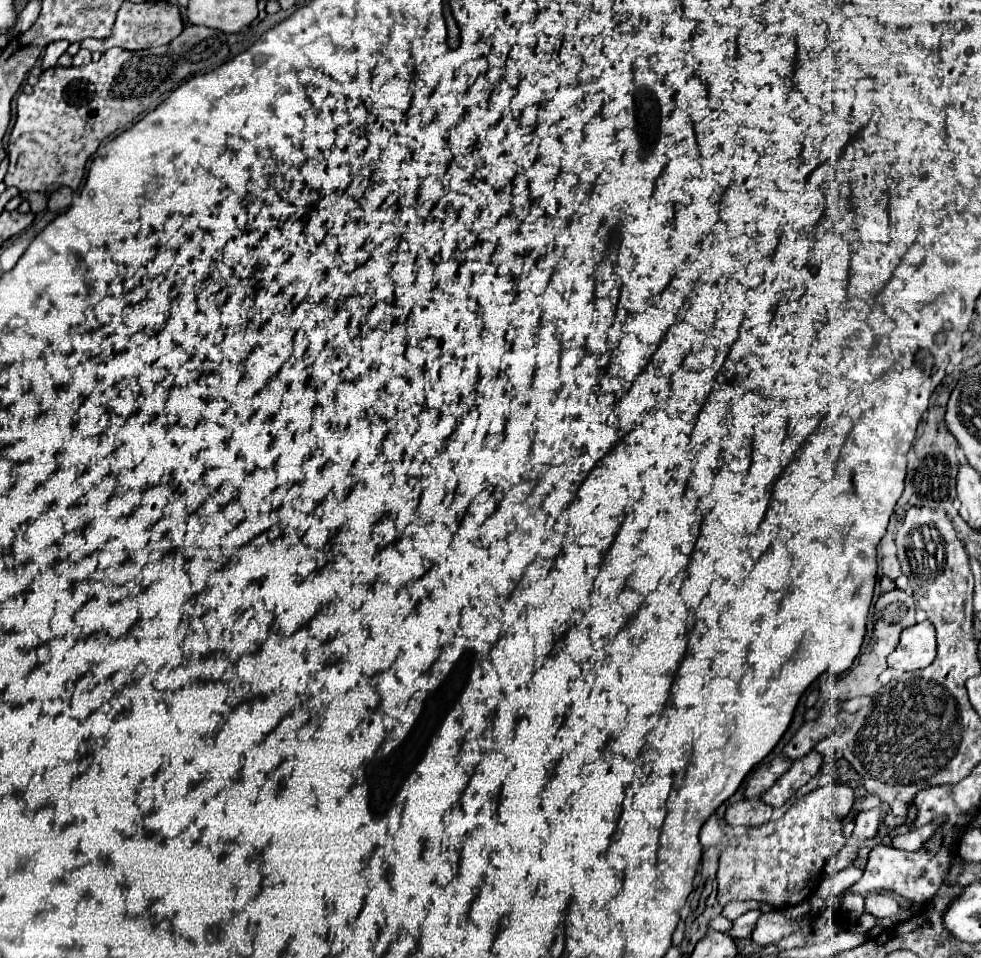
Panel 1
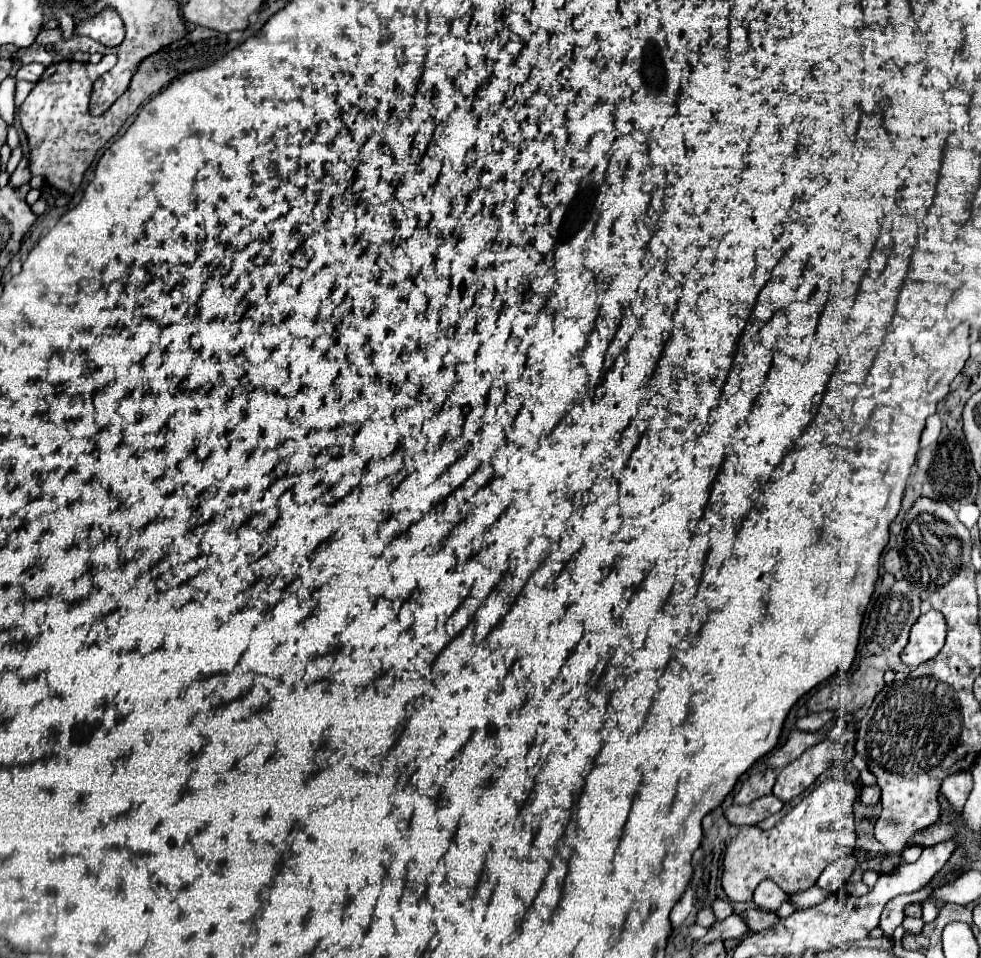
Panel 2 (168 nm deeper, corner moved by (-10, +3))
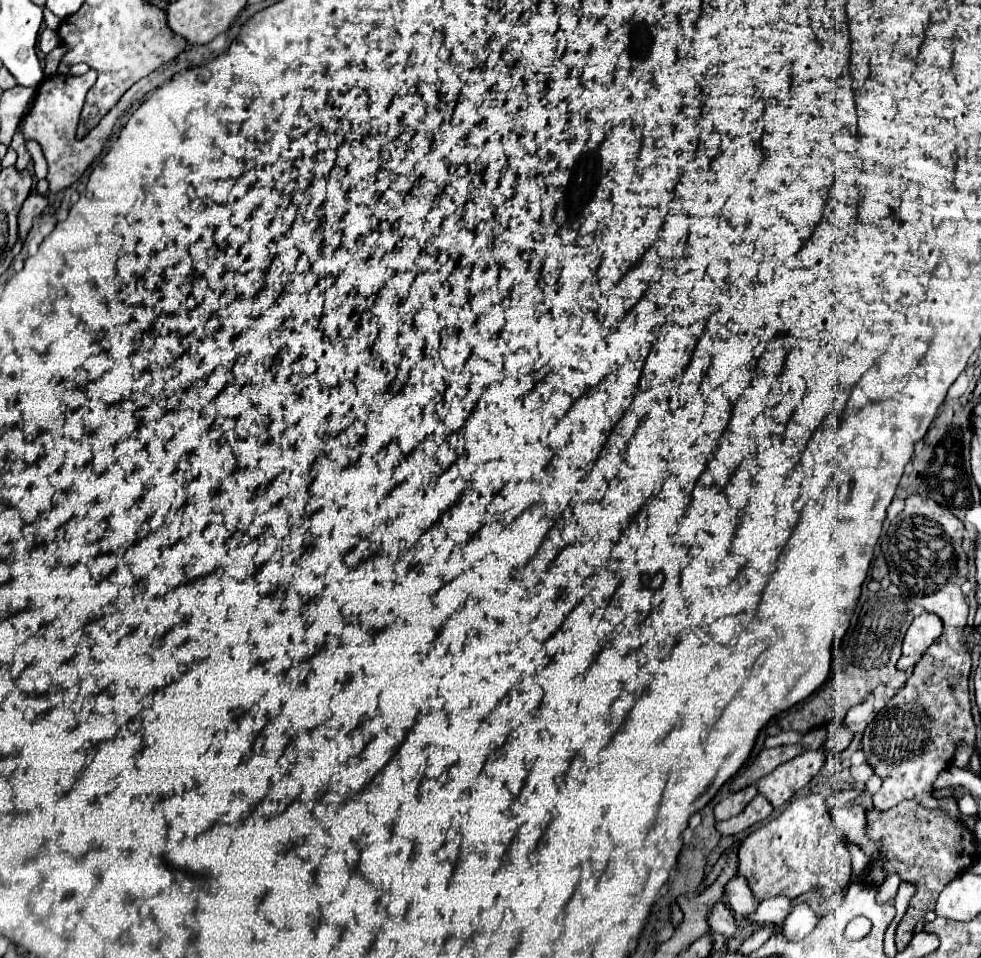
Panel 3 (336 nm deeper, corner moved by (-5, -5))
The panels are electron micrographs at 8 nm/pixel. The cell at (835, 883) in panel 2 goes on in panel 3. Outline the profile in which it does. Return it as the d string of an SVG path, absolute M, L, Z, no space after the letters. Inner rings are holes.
M799 903L783 921L783 935L787 941L799 941L803 937L807 937L817 925L817 915L813 913L813 909L809 909L809 905Z

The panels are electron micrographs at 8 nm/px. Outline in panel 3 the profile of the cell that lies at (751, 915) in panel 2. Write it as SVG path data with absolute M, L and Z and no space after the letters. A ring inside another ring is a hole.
M717 901L711 907L711 911L707 915L707 923L709 923L709 927L711 927L713 933L721 933L725 937L731 937L737 931L733 913L727 909L727 905L723 905L723 901Z

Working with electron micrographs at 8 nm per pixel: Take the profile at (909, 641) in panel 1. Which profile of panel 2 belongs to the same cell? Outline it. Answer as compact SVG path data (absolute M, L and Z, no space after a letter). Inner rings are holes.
M930 609L928 613L920 615L920 619L912 625L910 641L902 651L902 663L918 667L920 663L936 657L944 647L946 639L946 621L940 611Z

